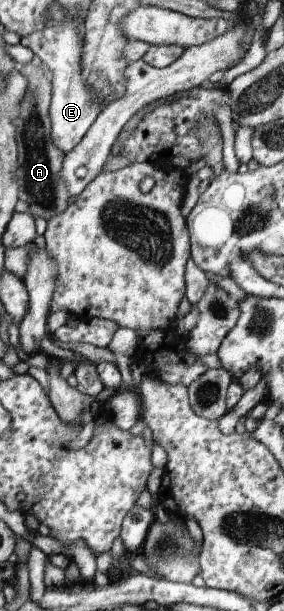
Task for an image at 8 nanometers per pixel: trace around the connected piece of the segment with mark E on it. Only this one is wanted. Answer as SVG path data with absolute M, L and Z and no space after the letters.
M75 19L57 27L42 27L21 38L22 46L27 46L35 54L35 58L42 63L52 76L52 94L49 106L51 120L52 142L64 154L70 152L88 132L92 123L101 112L101 105L97 102L96 93L85 84L81 73L81 54L83 35Z

